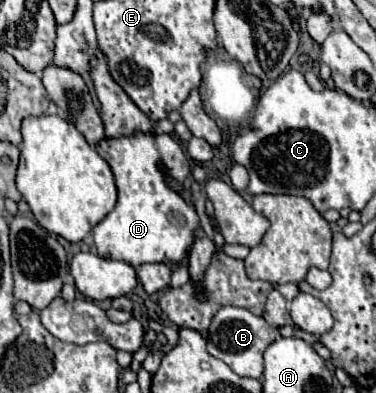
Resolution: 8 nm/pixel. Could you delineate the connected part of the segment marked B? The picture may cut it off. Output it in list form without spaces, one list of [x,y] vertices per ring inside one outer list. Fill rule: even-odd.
[[[226,305],[218,309],[208,329],[208,353],[220,361],[224,361],[236,375],[240,377],[262,377],[262,353],[276,339],[274,329],[258,315],[250,313],[242,307]]]

